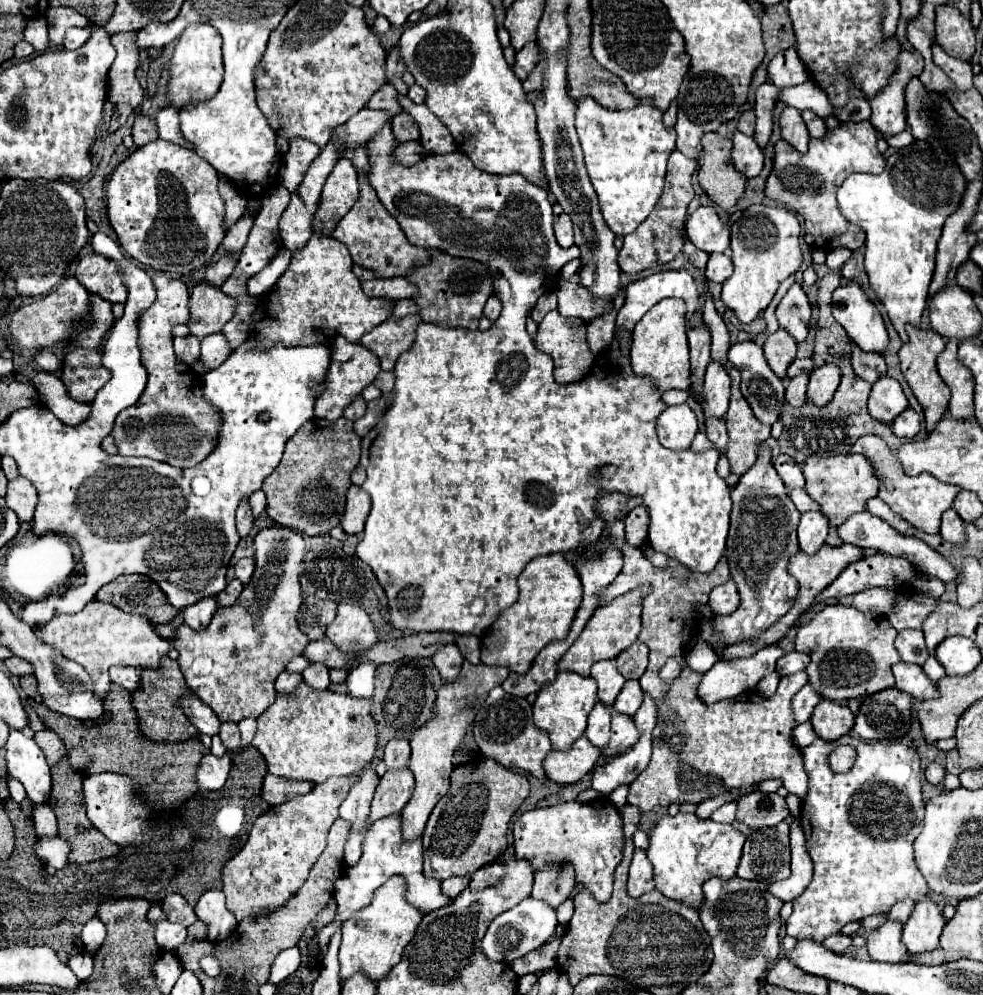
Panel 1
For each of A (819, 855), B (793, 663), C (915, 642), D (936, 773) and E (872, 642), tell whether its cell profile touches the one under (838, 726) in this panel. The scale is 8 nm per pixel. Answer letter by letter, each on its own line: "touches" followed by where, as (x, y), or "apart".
A: touches (832, 740)
B: apart
C: apart
D: apart
E: touches (833, 700)

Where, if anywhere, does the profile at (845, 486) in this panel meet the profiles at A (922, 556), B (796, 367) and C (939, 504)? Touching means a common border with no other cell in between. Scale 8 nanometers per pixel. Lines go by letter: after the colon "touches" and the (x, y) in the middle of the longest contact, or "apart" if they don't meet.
A: touches (850, 517)
B: apart
C: touches (873, 465)

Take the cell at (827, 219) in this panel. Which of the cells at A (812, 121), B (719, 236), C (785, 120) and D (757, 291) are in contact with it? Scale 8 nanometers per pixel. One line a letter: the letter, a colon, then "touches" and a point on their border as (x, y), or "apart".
A: touches (819, 137)
B: apart
C: touches (794, 146)
D: touches (789, 210)

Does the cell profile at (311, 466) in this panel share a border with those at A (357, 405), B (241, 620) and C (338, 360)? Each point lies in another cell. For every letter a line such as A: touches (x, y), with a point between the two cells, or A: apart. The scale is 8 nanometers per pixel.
A: touches (348, 418)
B: touches (288, 526)
C: touches (328, 420)

